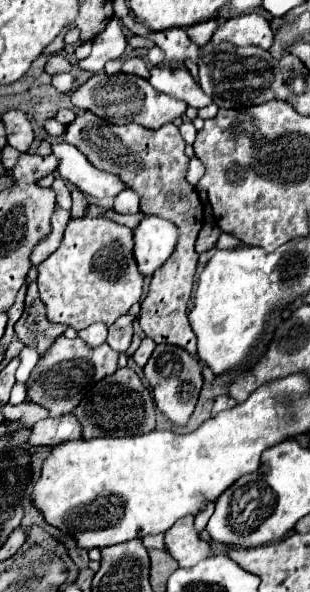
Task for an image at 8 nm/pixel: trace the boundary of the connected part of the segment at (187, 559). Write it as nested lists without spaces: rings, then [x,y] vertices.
[[[193,516],[179,518],[165,532],[165,548],[179,562],[181,568],[189,568],[205,556],[211,556],[211,546],[203,542],[193,530]]]

